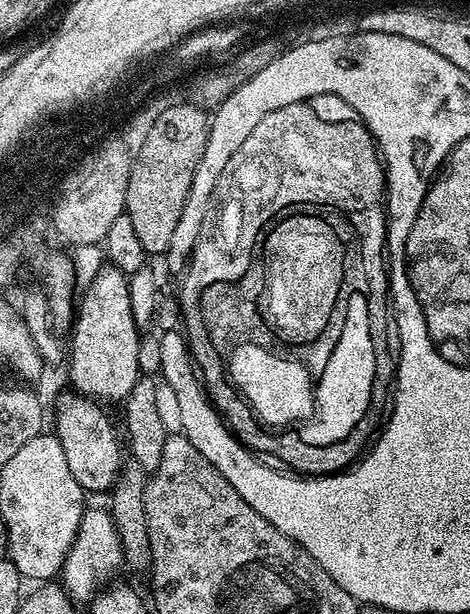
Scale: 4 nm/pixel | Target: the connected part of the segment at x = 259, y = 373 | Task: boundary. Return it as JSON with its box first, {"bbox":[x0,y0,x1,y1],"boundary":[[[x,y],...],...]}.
{"bbox":[220,353,310,439],"boundary":[[[236,353],[232,367],[220,367],[220,379],[228,385],[228,389],[236,397],[250,395],[254,399],[254,403],[258,403],[248,413],[250,413],[252,421],[256,423],[256,427],[272,439],[278,439],[278,433],[270,435],[270,429],[264,431],[264,419],[280,423],[280,421],[288,421],[294,417],[302,417],[310,409],[308,379],[306,379],[306,373],[302,371],[302,367],[284,363],[284,361],[276,361],[272,357],[266,357],[264,353]]]}

